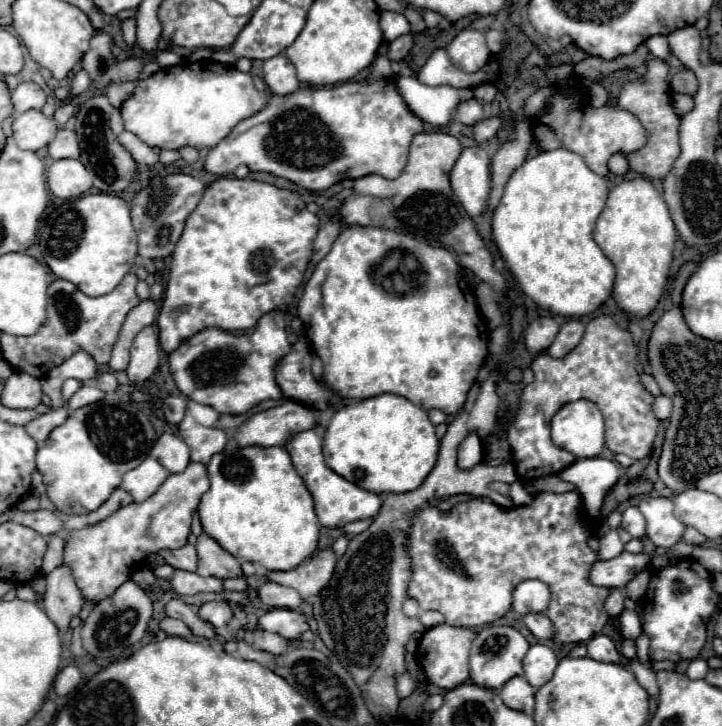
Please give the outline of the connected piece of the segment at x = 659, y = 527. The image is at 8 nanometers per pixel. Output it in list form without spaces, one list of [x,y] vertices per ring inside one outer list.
[[[643,498],[637,508],[647,520],[647,538],[657,548],[671,548],[681,540],[685,524],[675,518],[671,498]]]

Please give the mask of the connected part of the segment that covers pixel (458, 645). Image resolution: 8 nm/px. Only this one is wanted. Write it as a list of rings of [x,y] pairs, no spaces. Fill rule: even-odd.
[[[439,624],[435,628],[425,630],[415,656],[417,656],[417,662],[423,666],[427,682],[445,690],[451,690],[467,682],[469,680],[469,650],[475,638],[477,638],[477,632],[471,628],[457,628],[447,624]]]

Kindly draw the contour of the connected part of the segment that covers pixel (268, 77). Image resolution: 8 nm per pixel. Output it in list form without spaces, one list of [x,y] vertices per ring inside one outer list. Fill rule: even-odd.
[[[277,54],[263,62],[263,80],[271,94],[287,96],[299,90],[299,80],[295,76],[295,68],[287,60],[285,54]]]

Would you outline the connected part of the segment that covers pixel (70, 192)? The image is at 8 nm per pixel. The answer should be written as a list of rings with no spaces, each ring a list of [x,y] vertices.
[[[55,160],[47,170],[49,190],[63,200],[79,198],[91,188],[91,174],[79,160]]]

